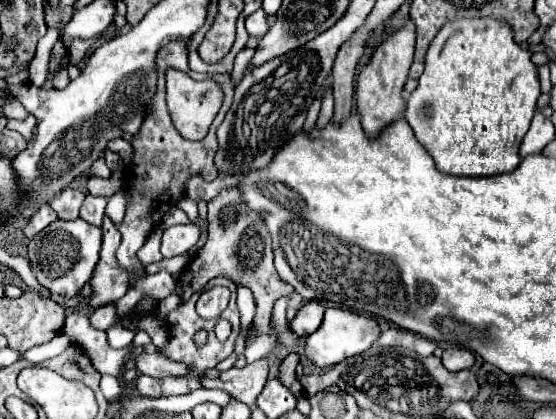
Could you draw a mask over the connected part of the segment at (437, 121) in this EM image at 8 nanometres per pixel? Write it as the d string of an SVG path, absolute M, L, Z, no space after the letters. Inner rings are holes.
M474 17L474 19L456 19L456 21L448 21L438 35L434 37L434 41L430 43L428 51L426 51L426 69L422 73L422 77L418 79L418 87L412 91L408 103L406 103L406 111L404 111L404 119L410 123L410 127L416 133L416 139L422 143L422 147L430 153L430 157L434 159L436 167L442 173L448 175L462 175L462 177L488 177L488 175L498 175L498 173L508 173L514 167L518 167L520 163L520 155L518 155L518 147L530 127L530 121L536 113L536 103L540 97L540 79L538 79L538 65L532 61L532 53L528 49L522 49L516 41L514 41L514 31L510 23L492 19L492 17Z

